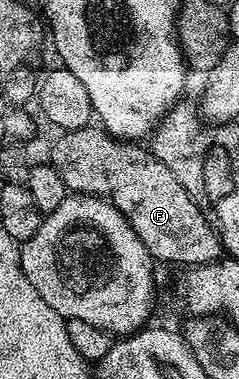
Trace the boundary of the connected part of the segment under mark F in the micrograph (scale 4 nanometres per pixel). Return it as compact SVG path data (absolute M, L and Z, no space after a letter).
M85 128L83 130L70 130L59 135L60 139L52 146L51 165L62 176L69 191L73 195L87 194L94 198L105 198L111 202L118 212L132 227L146 246L153 259L164 262L181 262L184 268L204 266L210 262L217 261L221 257L222 247L220 235L216 233L216 227L210 221L209 215L205 213L200 205L186 192L182 184L178 184L178 176L162 164L152 155L151 149L142 147L140 144L131 144L129 141L112 137L103 129Z

